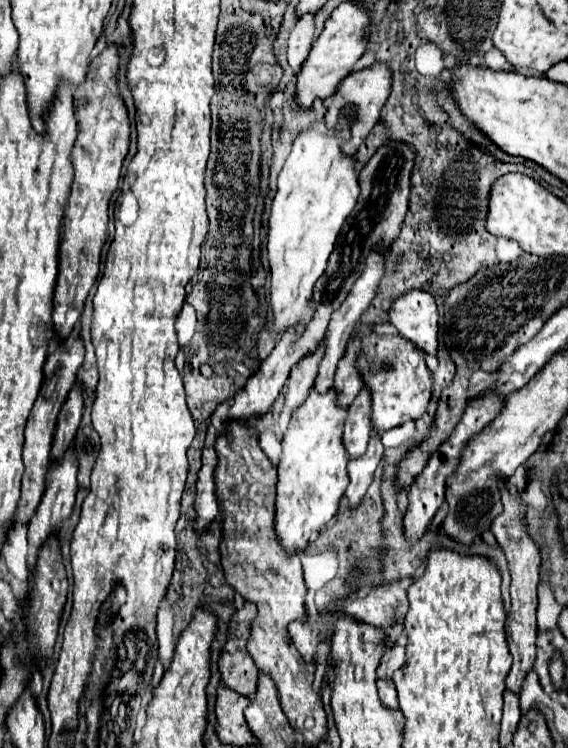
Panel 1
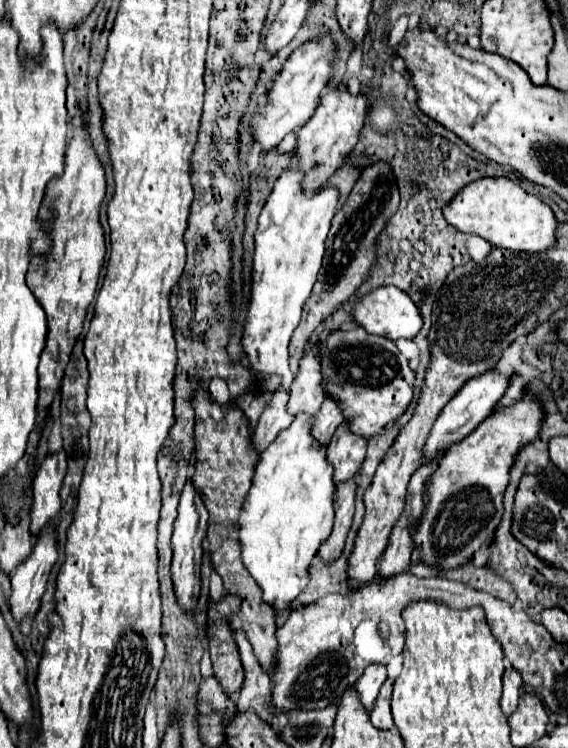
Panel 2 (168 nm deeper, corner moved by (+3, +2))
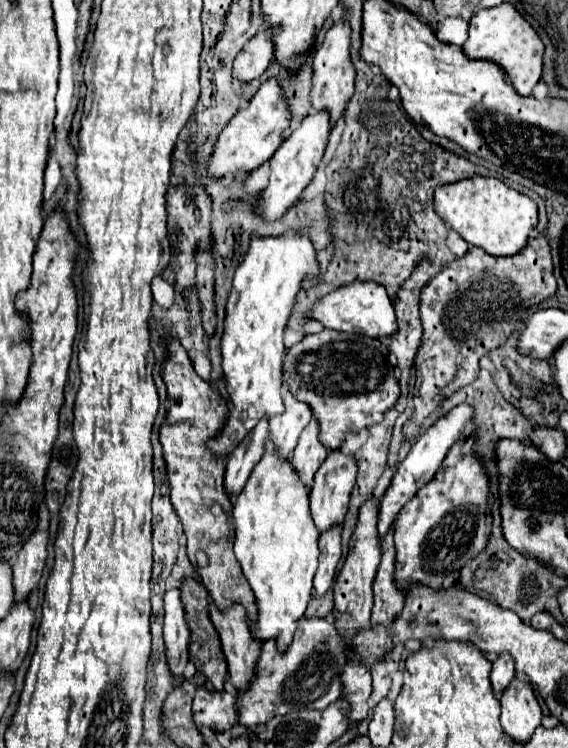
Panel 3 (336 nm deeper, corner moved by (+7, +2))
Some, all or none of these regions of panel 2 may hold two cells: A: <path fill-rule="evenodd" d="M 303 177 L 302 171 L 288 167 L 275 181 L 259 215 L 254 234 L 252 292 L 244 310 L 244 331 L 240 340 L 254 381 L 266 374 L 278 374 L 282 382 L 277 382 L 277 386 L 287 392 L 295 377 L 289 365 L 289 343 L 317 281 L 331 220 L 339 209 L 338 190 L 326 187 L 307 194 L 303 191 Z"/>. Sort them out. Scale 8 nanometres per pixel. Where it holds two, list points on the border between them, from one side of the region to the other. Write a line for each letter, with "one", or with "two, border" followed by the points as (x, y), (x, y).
A: one

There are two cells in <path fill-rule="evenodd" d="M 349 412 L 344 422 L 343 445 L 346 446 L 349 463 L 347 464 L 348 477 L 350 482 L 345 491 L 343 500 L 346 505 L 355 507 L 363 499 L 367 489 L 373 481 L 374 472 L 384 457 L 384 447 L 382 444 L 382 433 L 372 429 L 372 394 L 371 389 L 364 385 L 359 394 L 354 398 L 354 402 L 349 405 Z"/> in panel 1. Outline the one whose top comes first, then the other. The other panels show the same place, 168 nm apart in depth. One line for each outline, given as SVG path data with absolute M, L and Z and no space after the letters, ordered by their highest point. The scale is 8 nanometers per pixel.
M364 385L348 408L349 412L344 422L343 445L346 446L348 457L356 458L366 452L373 433L370 418L372 414L371 389Z
M373 430L366 452L356 458L350 458L347 464L350 482L343 497L346 505L355 507L363 499L373 481L374 472L382 461L382 457L384 457L382 433Z

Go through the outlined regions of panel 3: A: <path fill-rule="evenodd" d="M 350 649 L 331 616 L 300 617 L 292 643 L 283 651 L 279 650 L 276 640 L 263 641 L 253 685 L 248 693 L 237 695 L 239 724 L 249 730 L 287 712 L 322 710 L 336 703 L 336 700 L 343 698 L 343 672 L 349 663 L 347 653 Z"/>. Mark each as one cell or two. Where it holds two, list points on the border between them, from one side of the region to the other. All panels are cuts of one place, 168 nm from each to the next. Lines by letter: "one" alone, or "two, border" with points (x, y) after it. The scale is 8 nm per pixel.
A: one

